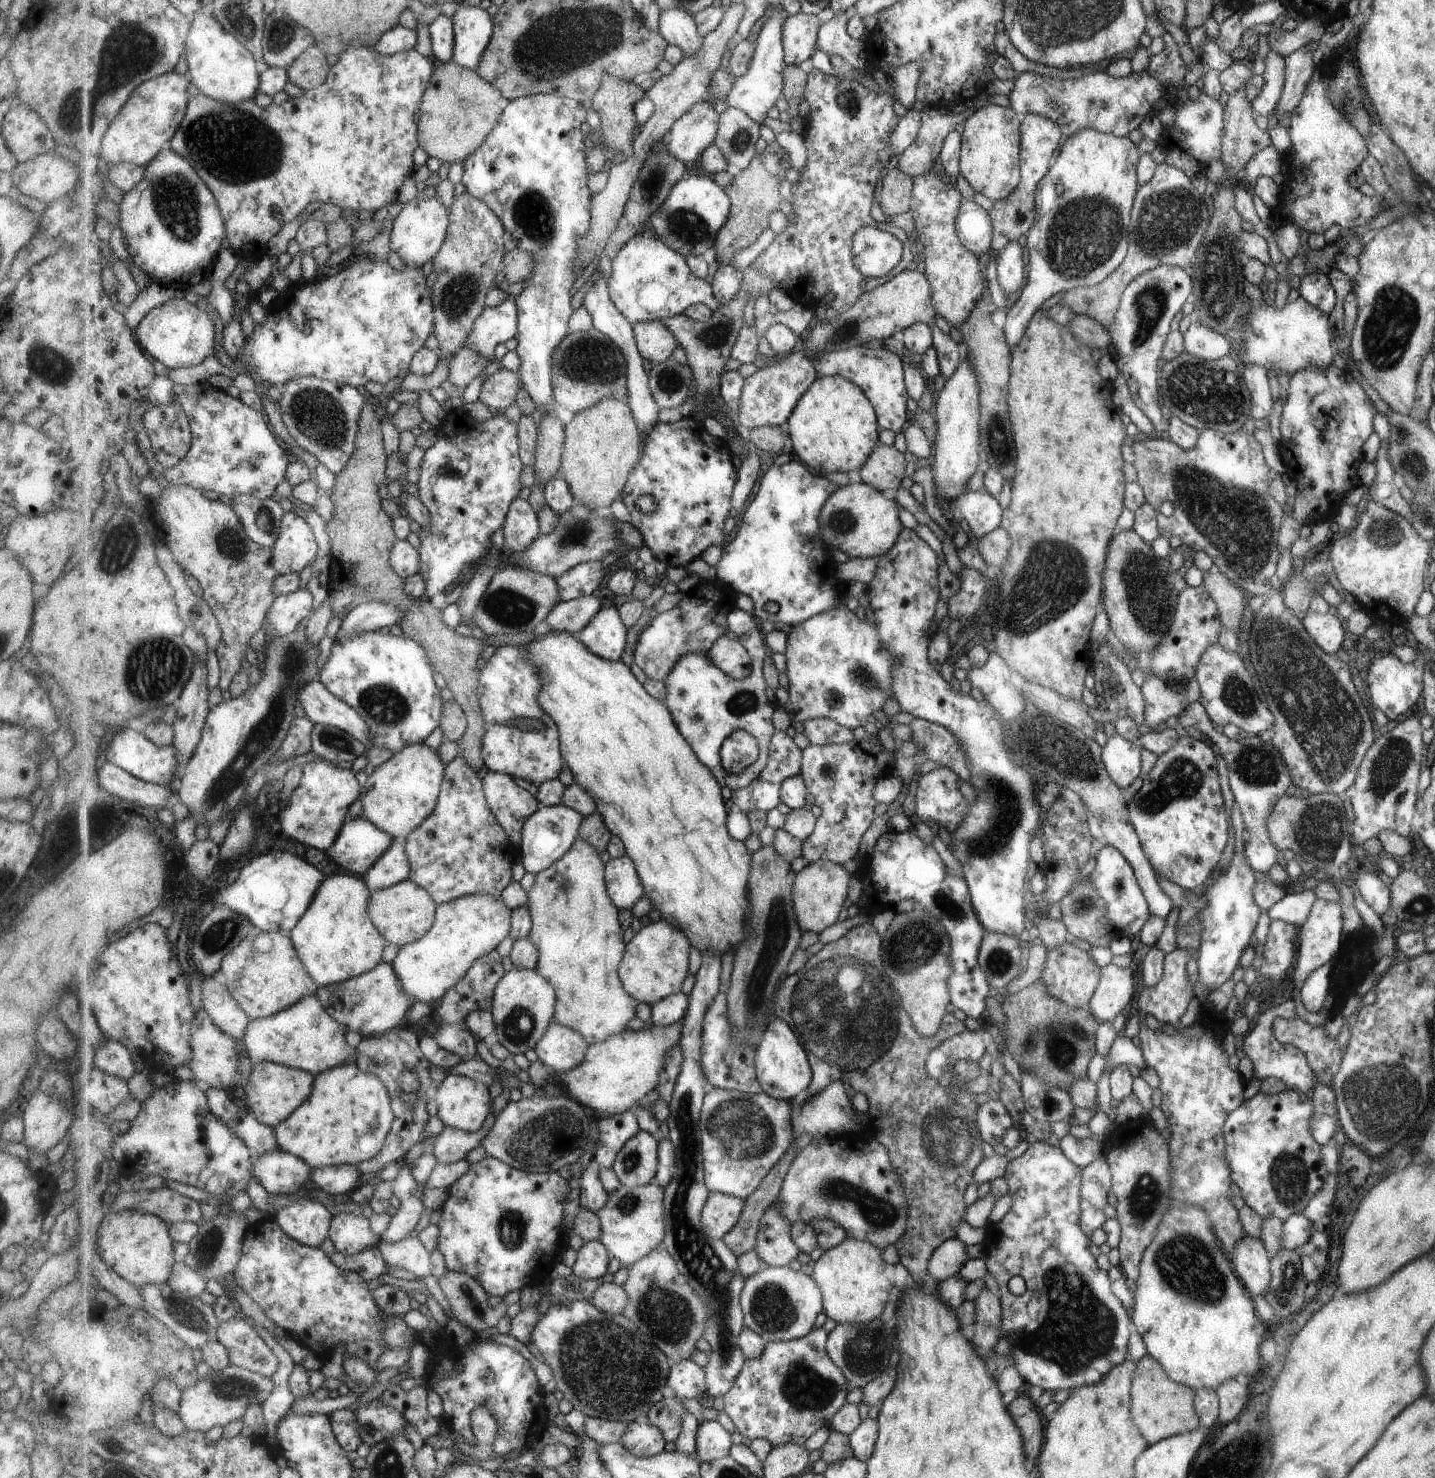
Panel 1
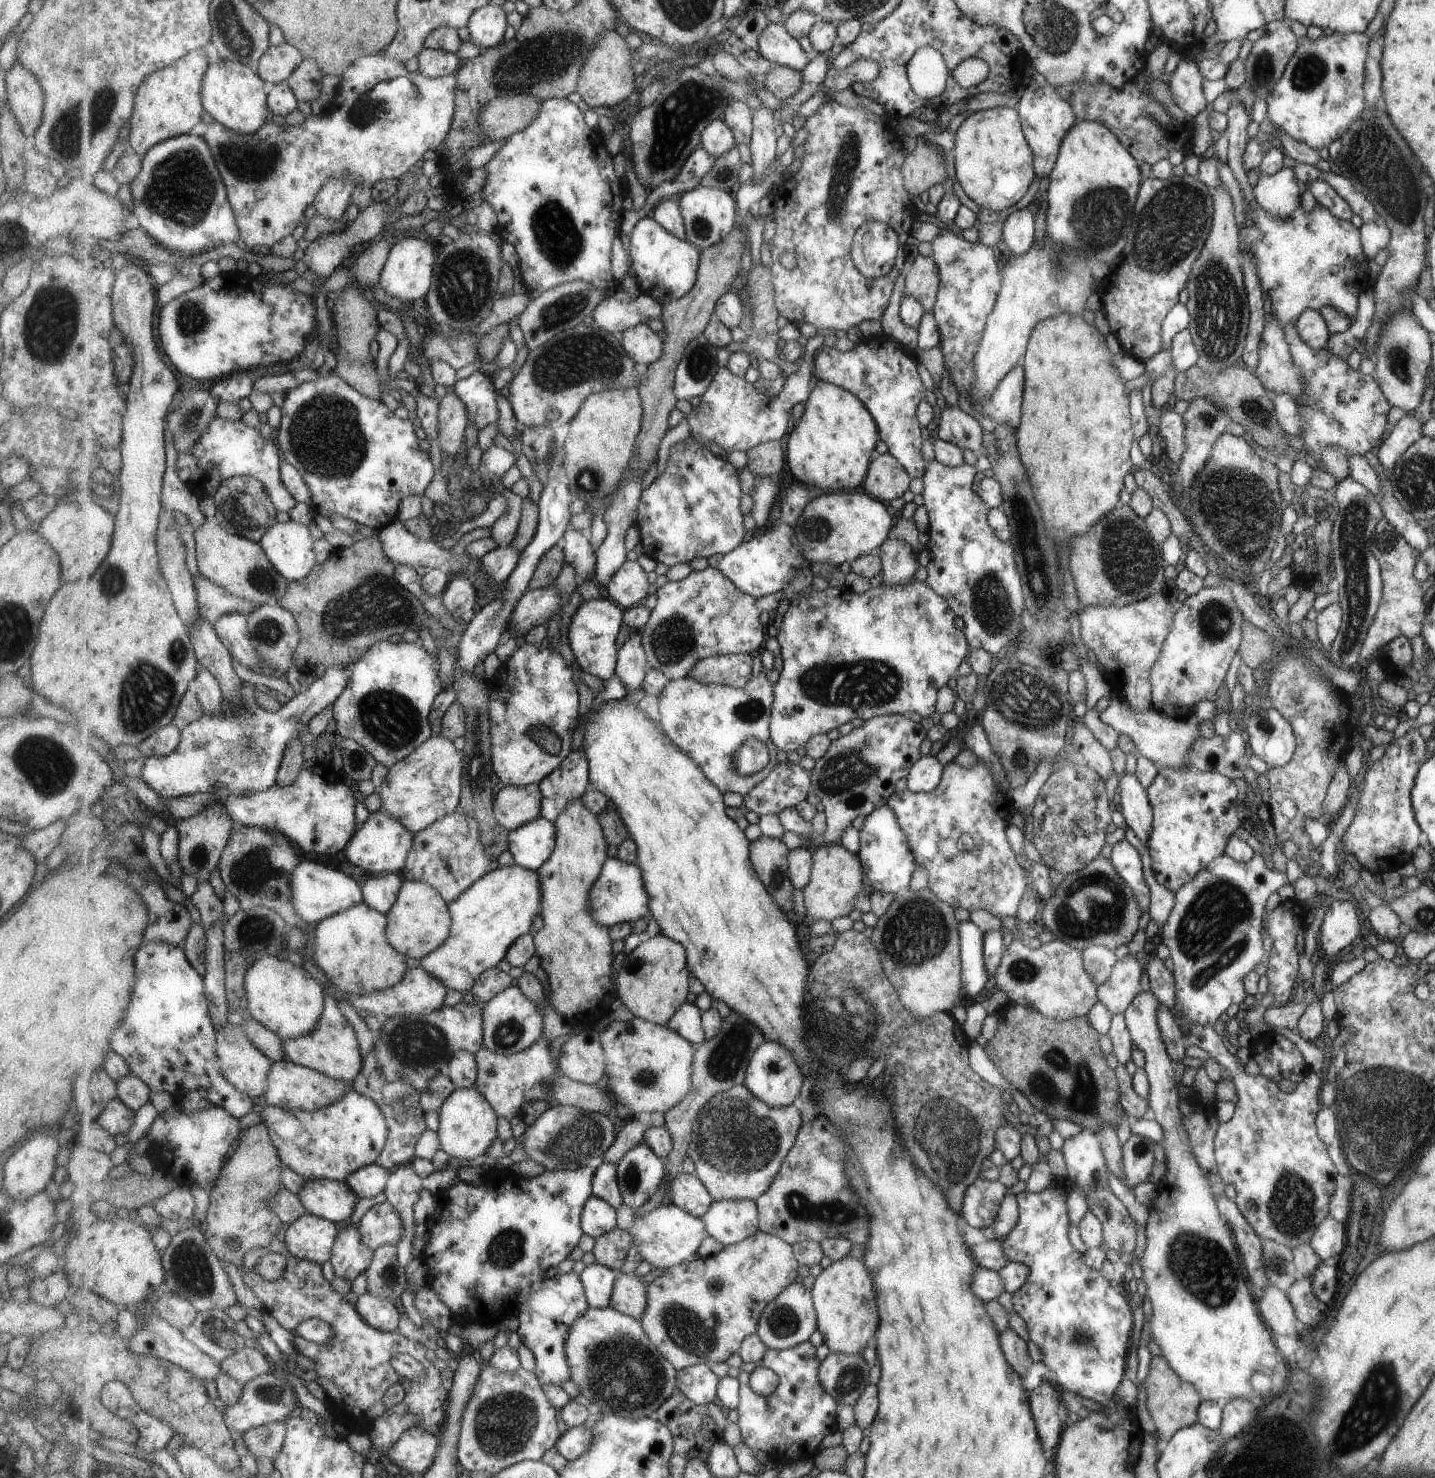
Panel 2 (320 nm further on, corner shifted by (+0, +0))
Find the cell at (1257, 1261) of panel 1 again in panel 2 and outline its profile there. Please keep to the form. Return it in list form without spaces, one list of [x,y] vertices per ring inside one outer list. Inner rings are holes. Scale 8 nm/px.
[[[1265,1287],[1259,1293],[1257,1308],[1260,1308],[1261,1318],[1275,1336],[1298,1339],[1293,1325],[1296,1316],[1285,1292],[1275,1287]]]

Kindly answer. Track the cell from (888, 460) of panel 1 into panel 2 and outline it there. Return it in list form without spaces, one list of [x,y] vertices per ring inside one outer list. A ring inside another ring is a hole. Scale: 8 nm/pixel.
[[[887,452],[872,459],[863,487],[880,501],[889,503],[907,490],[909,477],[900,461]]]

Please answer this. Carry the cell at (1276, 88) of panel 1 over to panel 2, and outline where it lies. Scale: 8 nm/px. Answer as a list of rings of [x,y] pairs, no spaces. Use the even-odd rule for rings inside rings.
[[[1333,31],[1329,35],[1321,35],[1315,40],[1309,40],[1307,37],[1301,37],[1298,40],[1295,52],[1291,55],[1291,58],[1287,61],[1285,68],[1283,69],[1282,75],[1279,80],[1273,85],[1269,96],[1264,100],[1266,102],[1266,117],[1267,120],[1284,133],[1287,133],[1292,139],[1305,143],[1314,149],[1327,148],[1331,142],[1340,138],[1340,136],[1347,131],[1348,126],[1351,124],[1353,119],[1357,119],[1360,116],[1360,112],[1363,111],[1365,100],[1364,100],[1364,64],[1365,64],[1365,50],[1368,50],[1367,36],[1364,33],[1340,33]]]

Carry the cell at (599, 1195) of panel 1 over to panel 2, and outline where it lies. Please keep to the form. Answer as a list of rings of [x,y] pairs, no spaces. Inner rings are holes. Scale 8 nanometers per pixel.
[[[593,1196],[582,1214],[582,1227],[587,1235],[597,1240],[617,1228],[617,1210],[607,1201]]]

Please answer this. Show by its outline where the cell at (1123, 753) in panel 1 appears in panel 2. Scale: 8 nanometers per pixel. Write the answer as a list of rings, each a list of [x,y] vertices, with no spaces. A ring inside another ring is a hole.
[[[1125,771],[1119,778],[1118,786],[1116,808],[1121,812],[1126,826],[1146,846],[1151,832],[1152,808],[1145,789],[1133,774],[1126,774]]]

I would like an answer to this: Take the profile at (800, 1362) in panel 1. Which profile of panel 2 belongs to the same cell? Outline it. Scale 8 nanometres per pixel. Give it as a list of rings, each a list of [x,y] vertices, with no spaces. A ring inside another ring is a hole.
[[[807,1341],[788,1349],[769,1349],[765,1358],[758,1363],[745,1363],[739,1367],[740,1405],[738,1426],[741,1428],[743,1442],[753,1451],[770,1449],[783,1450],[793,1457],[814,1458],[819,1444],[827,1434],[840,1430],[838,1412],[840,1406],[835,1397],[821,1382],[817,1348]],[[759,1366],[770,1368],[778,1375],[779,1382],[774,1393],[761,1396],[749,1386],[749,1376]]]

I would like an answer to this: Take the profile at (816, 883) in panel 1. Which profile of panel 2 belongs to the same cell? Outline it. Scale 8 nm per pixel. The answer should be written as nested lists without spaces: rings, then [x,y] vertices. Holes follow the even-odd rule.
[[[841,843],[821,845],[814,851],[812,877],[803,890],[807,916],[812,922],[827,919],[833,922],[836,918],[846,917],[855,908],[855,898],[863,890],[862,860],[857,853],[849,852]]]

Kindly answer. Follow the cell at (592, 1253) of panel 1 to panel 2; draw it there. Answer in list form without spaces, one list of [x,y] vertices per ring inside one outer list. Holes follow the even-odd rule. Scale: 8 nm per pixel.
[[[599,1262],[585,1268],[580,1275],[591,1308],[607,1309],[611,1307],[614,1286],[621,1273],[621,1270],[603,1266]]]

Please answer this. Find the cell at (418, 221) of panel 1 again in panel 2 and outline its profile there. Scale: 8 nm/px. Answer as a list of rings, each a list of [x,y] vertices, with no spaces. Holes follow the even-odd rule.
[[[405,236],[401,237],[391,249],[386,265],[380,276],[379,286],[384,292],[401,301],[409,301],[414,304],[417,298],[427,296],[433,284],[433,273],[435,272],[437,250],[431,239],[427,236]]]

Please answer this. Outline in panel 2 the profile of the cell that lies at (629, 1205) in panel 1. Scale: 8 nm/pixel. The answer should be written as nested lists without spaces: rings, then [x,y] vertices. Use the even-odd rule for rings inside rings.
[[[661,1202],[656,1209],[643,1216],[633,1217],[629,1232],[633,1235],[634,1243],[639,1247],[644,1260],[665,1270],[693,1258],[709,1236],[708,1228],[701,1217],[693,1216],[675,1203],[668,1205],[665,1202]]]

